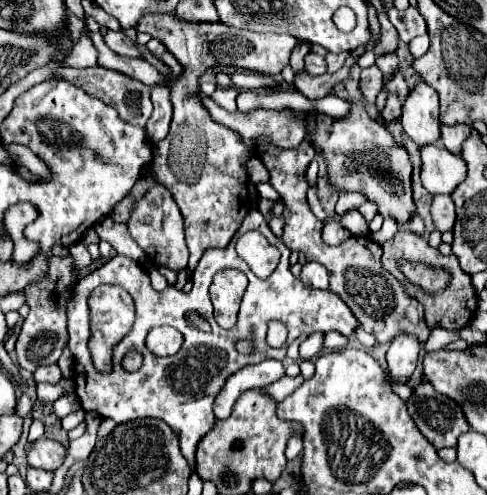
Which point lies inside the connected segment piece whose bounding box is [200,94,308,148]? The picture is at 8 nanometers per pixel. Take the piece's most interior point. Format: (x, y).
(286, 128)

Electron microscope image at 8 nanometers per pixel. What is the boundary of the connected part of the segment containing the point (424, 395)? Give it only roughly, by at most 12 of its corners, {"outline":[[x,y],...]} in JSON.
{"outline":[[428,382],[406,406],[436,450],[470,430],[460,406]]}

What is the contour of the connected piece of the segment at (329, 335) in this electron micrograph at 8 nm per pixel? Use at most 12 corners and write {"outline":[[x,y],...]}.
{"outline":[[338,332],[324,334],[326,350],[348,346],[348,338]]}

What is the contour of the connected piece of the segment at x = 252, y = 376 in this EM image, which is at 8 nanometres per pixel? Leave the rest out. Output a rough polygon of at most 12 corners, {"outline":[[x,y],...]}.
{"outline":[[278,360],[234,372],[214,400],[216,418],[228,418],[240,394],[284,376]]}

